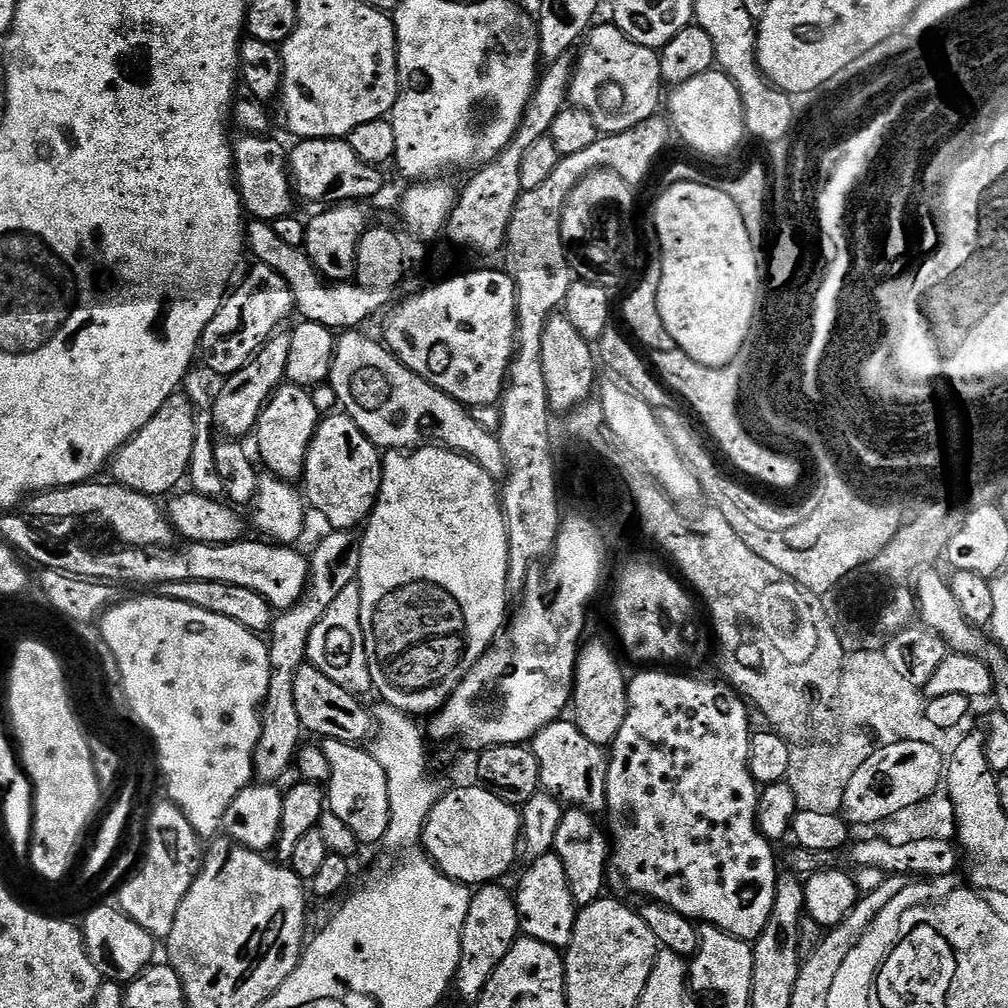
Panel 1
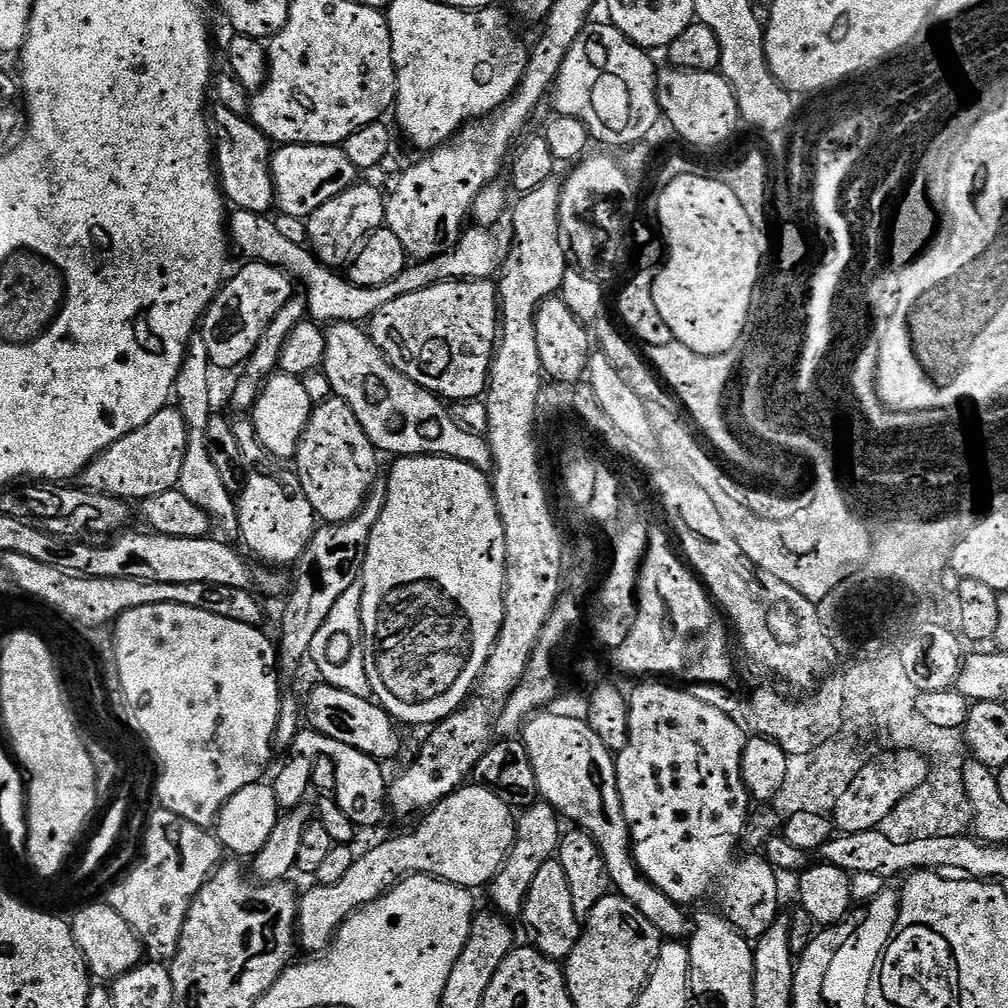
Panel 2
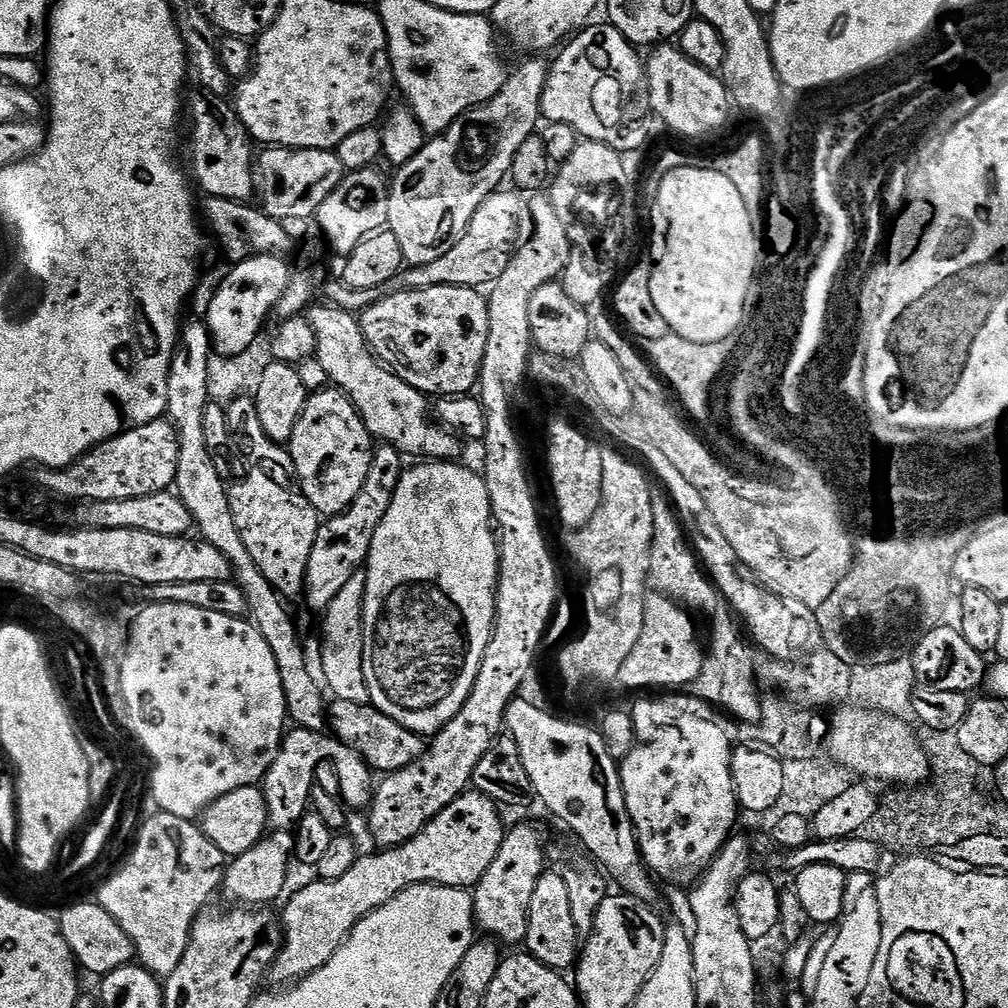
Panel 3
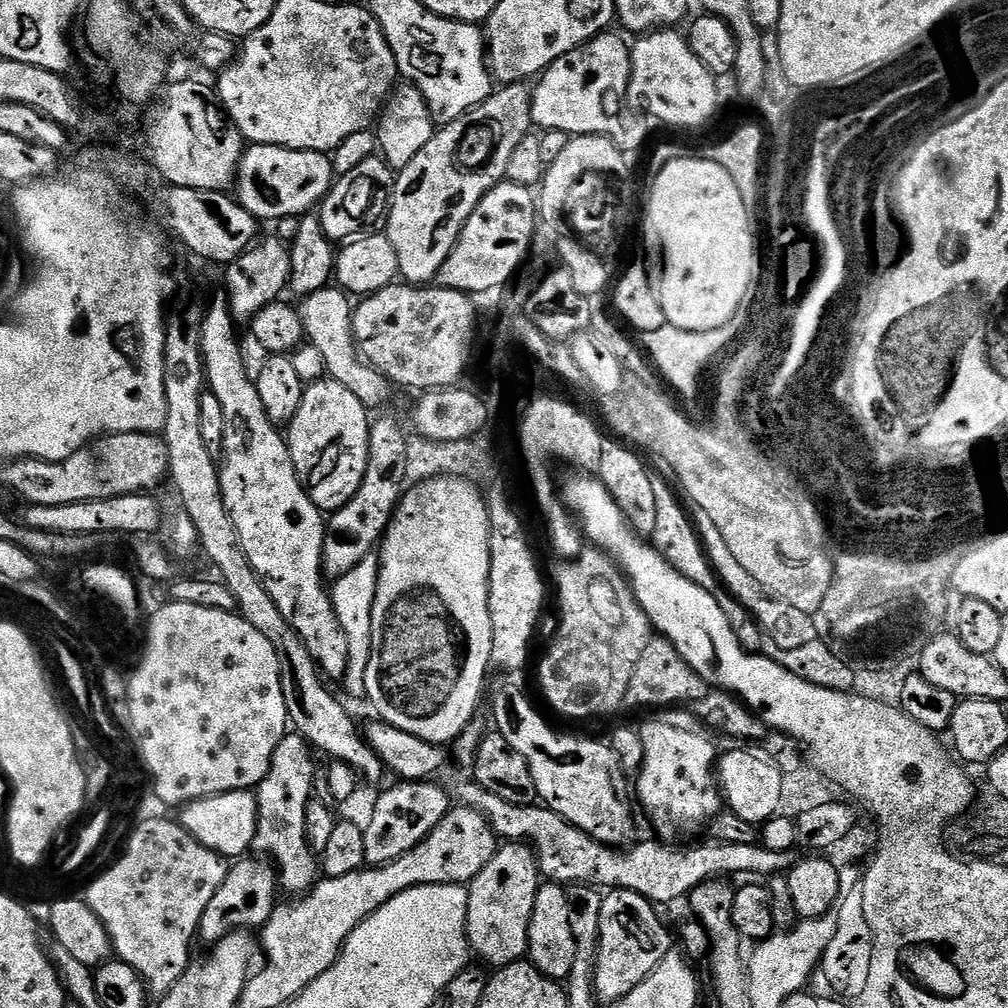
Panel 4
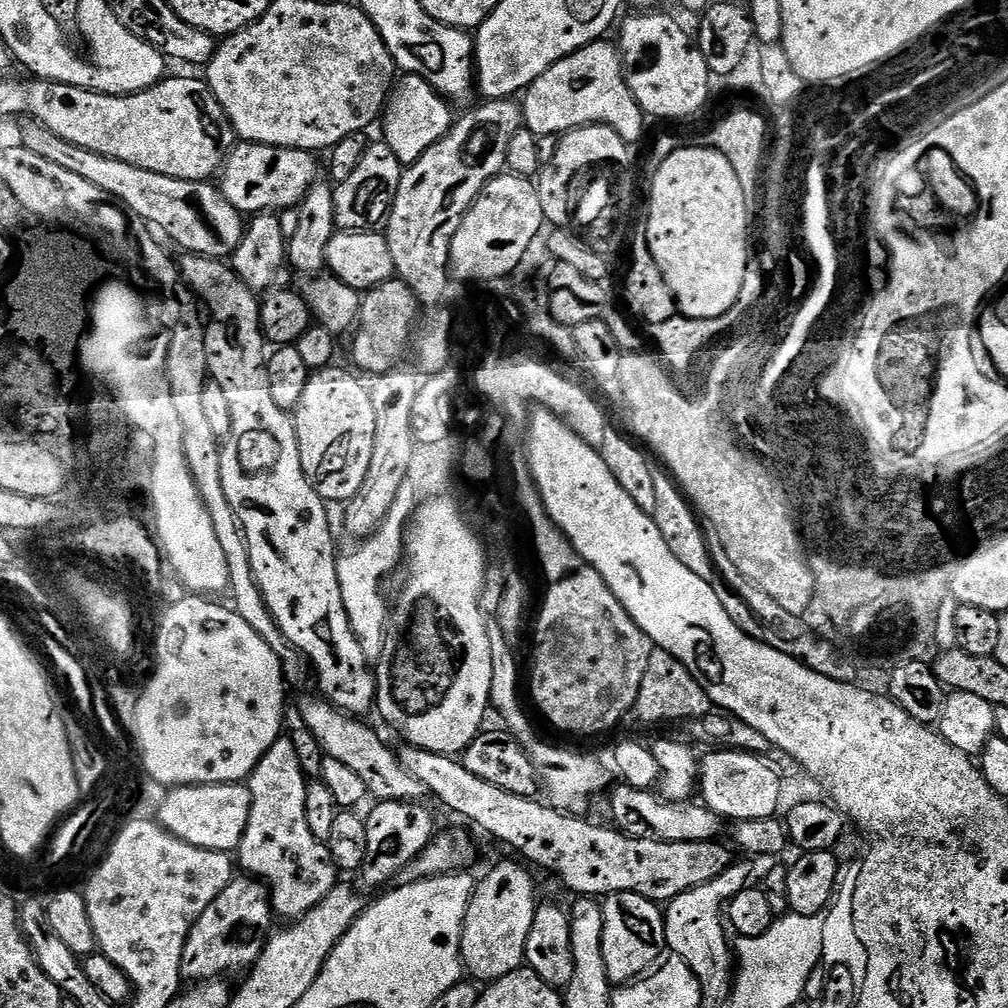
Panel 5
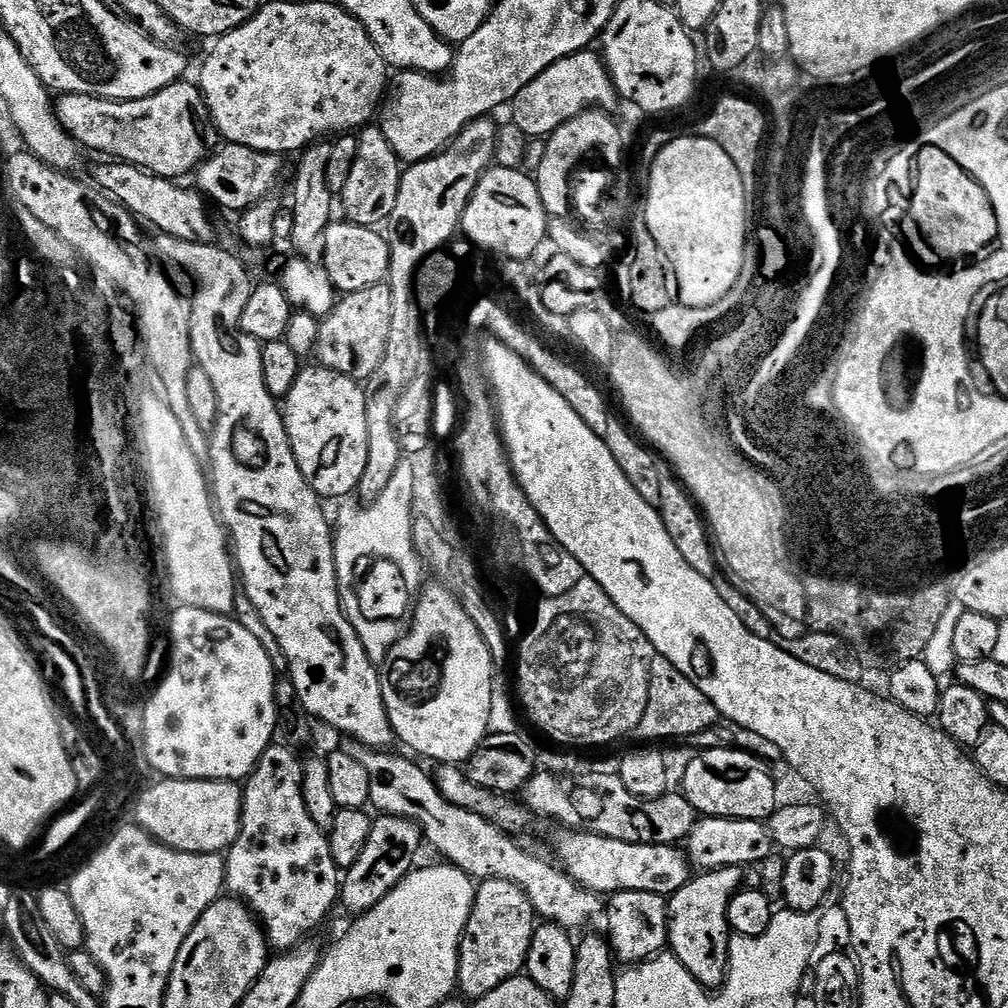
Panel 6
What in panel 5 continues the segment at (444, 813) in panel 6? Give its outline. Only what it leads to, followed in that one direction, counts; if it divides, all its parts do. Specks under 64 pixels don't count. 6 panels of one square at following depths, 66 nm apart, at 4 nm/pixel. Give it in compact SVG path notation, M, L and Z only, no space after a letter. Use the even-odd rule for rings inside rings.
M316 694L298 697L294 708L306 722L310 733L317 739L318 746L321 747L324 755L343 762L345 766L350 766L350 770L354 770L354 774L360 775L362 782L366 782L368 796L373 801L410 800L416 802L421 799L420 795L425 795L426 790L418 782L418 778L414 778L414 774L410 774L410 770L402 766L394 748L392 752L391 746L370 725L360 721L363 719L341 712L340 709Z

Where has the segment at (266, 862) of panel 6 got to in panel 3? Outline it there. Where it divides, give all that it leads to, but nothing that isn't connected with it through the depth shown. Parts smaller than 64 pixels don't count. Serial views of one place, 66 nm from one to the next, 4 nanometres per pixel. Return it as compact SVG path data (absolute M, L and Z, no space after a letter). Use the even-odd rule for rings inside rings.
M293 727L280 743L279 752L275 762L265 776L262 784L262 791L266 798L268 808L268 822L277 831L289 831L299 823L301 817L308 810L311 803L311 783L302 783L302 771L306 764L314 766L319 763L320 758L330 760L338 770L340 778L340 793L343 803L353 809L367 809L371 805L374 795L373 769L369 768L367 762L360 757L353 748L329 738L327 735L310 732L307 728Z

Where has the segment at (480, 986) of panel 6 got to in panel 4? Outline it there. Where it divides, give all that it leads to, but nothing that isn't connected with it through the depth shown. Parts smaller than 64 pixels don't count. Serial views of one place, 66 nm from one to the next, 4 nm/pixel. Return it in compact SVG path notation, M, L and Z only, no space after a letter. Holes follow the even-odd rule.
M504 842L499 845L490 862L482 866L482 874L478 874L467 885L468 905L466 906L466 934L468 947L485 965L492 964L493 969L505 968L507 964L515 964L528 954L528 931L530 930L530 914L534 914L534 898L542 883L540 866L536 862L536 853L524 842Z

